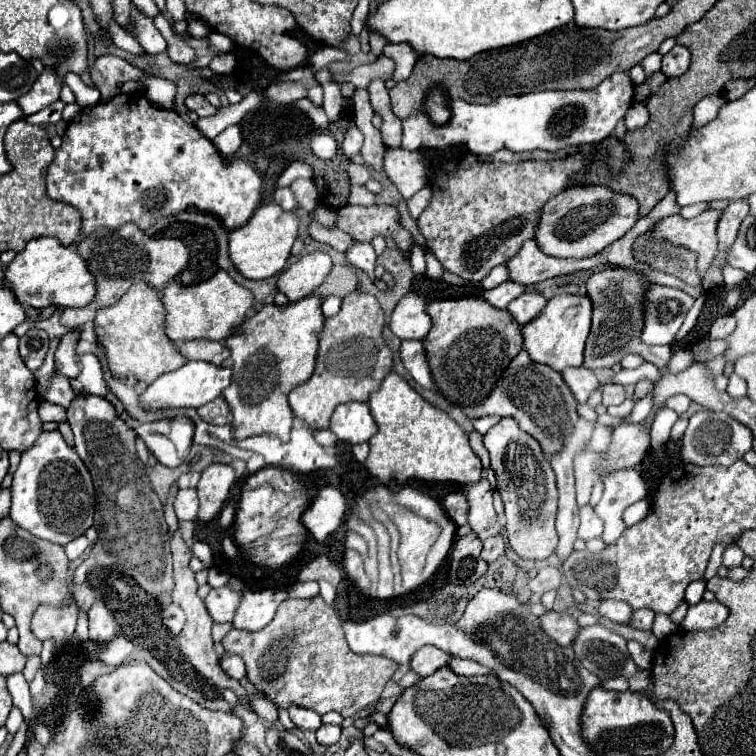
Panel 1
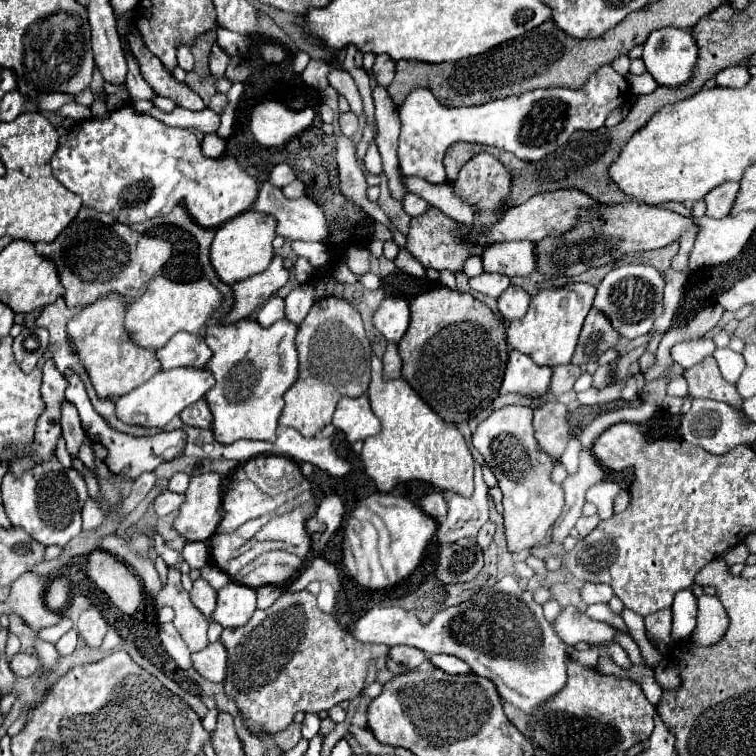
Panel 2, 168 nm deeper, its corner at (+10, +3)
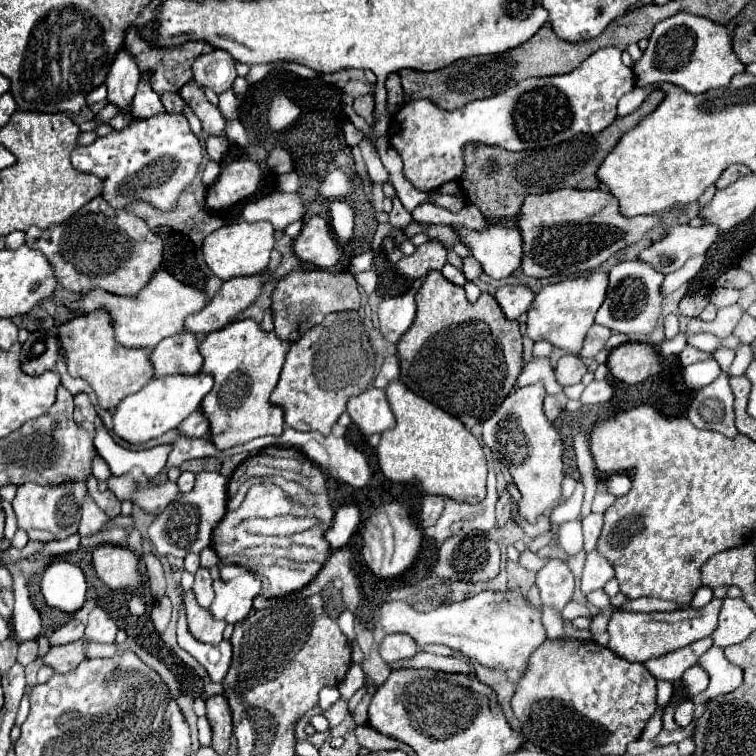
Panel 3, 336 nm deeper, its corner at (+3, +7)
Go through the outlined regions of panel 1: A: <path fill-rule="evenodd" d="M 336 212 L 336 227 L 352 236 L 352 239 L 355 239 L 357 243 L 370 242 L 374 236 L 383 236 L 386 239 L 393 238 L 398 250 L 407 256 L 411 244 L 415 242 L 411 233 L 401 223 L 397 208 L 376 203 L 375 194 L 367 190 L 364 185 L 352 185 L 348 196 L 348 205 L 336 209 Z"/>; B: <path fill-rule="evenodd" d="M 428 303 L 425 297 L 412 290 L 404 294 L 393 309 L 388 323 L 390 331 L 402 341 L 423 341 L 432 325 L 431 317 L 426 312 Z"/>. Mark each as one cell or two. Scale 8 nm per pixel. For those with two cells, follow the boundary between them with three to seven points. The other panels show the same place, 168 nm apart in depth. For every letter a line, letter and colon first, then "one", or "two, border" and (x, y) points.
A: two, border (375, 202), (372, 204), (348, 205)
B: one

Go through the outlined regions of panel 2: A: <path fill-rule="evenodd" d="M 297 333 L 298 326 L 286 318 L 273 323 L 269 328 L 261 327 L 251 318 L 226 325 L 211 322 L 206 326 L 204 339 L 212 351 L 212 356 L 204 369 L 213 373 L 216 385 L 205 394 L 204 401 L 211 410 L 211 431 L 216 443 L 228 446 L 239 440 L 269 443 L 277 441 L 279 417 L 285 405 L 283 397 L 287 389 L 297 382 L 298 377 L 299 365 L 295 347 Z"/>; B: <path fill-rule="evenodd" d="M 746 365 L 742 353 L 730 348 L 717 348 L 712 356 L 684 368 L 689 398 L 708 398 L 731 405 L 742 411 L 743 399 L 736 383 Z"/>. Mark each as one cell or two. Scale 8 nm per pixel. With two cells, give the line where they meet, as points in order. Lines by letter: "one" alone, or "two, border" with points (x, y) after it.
A: one
B: two, border (711, 356), (715, 359), (721, 375), (730, 383), (735, 384)

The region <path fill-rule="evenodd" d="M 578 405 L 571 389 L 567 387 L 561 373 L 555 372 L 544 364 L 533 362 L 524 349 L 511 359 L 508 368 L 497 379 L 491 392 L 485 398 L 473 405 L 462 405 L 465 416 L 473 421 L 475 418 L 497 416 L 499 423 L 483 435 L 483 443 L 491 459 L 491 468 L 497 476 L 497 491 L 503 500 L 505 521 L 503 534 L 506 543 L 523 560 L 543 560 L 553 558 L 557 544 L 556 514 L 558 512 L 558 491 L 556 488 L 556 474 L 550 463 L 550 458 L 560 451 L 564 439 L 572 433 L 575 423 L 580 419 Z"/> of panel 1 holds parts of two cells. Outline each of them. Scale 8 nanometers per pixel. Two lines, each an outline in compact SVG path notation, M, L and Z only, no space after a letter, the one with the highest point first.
M521 349L485 398L476 404L461 407L471 421L483 416L515 420L520 429L539 441L543 455L550 459L563 448L565 437L572 433L575 423L580 419L578 405L561 373L544 364L533 362L527 351Z
M503 418L490 428L483 435L483 443L490 455L491 468L497 476L497 491L505 511L503 534L511 554L515 552L523 560L553 558L558 544L558 491L550 459L543 455L539 441L520 429L511 418Z

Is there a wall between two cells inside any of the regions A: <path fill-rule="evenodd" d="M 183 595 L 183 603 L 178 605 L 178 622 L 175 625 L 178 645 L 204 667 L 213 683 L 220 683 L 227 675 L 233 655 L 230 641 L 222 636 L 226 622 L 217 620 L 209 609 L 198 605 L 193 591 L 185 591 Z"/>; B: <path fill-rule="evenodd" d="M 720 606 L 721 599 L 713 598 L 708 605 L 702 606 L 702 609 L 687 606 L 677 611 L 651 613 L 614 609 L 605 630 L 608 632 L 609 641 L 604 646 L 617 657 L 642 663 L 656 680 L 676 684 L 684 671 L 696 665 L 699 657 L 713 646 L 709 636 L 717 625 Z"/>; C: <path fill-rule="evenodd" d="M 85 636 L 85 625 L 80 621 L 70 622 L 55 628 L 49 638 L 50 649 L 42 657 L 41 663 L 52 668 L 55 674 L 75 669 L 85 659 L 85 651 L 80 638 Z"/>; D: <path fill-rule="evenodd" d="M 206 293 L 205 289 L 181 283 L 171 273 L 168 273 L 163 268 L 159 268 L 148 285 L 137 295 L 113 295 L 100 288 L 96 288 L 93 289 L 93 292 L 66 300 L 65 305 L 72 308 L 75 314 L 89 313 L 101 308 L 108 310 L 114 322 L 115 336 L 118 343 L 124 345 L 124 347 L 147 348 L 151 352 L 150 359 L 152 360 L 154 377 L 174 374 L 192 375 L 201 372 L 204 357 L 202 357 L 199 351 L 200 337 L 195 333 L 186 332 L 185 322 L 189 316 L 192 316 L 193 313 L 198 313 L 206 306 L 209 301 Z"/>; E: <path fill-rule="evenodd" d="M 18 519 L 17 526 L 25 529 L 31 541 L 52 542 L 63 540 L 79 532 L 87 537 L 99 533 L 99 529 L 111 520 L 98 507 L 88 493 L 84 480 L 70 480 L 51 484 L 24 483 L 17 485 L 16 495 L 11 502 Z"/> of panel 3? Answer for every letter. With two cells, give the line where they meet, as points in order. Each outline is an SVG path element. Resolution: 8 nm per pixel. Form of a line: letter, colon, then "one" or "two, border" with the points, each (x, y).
A: two, border (183, 603), (186, 626), (195, 638), (202, 642), (211, 643), (217, 643), (223, 638)
B: two, border (708, 637), (705, 636), (693, 640), (680, 648), (648, 658), (642, 663)
C: two, border (79, 640), (65, 643), (51, 646)
D: two, border (185, 330), (166, 336), (150, 351)
E: two, border (88, 495), (80, 511), (79, 531)

